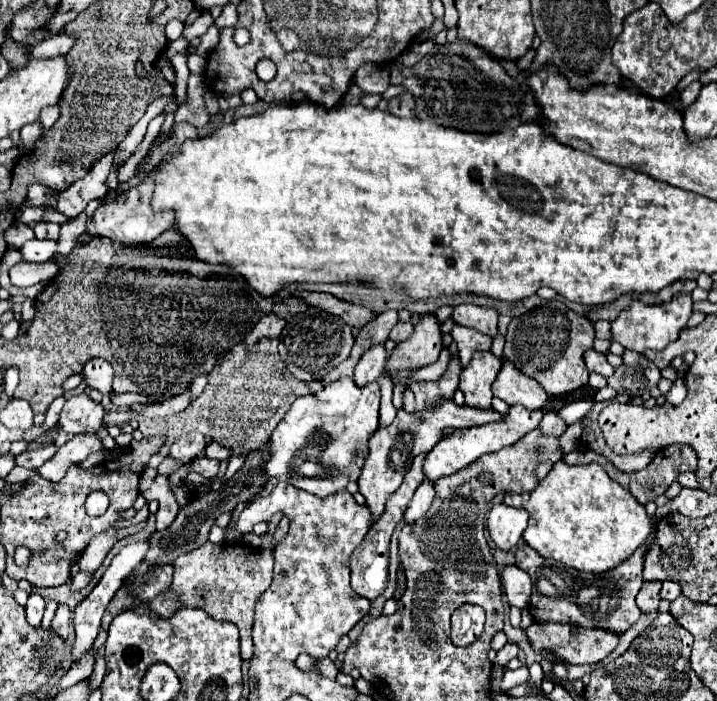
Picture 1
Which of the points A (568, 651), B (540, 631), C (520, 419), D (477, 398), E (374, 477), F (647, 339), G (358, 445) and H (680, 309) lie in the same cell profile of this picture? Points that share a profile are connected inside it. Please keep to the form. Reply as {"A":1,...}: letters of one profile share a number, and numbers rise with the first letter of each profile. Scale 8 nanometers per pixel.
{"A":1,"B":1,"C":2,"D":3,"E":4,"F":5,"G":6,"H":5}

